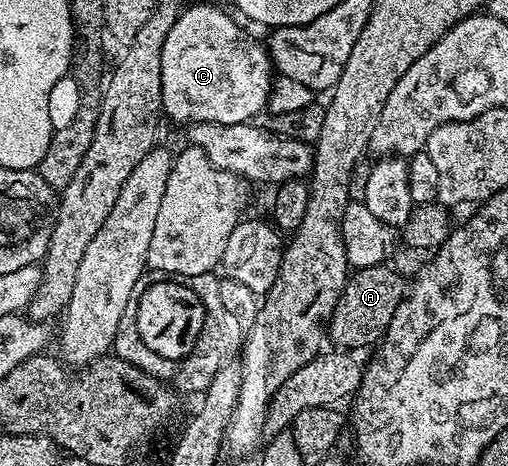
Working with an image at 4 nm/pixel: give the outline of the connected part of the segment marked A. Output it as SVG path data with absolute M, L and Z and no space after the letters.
M390 265L363 267L355 270L346 281L334 318L328 324L328 339L338 349L362 349L381 342L388 325L401 305L408 290L407 280Z

